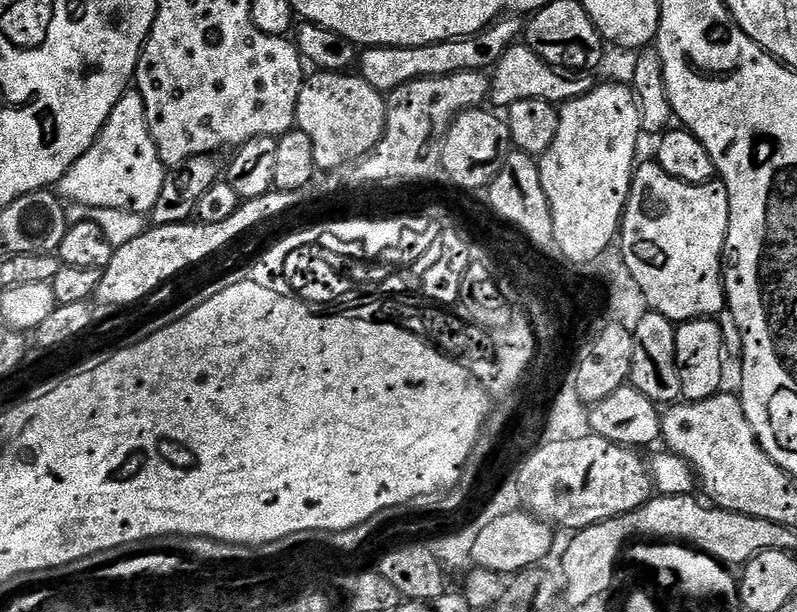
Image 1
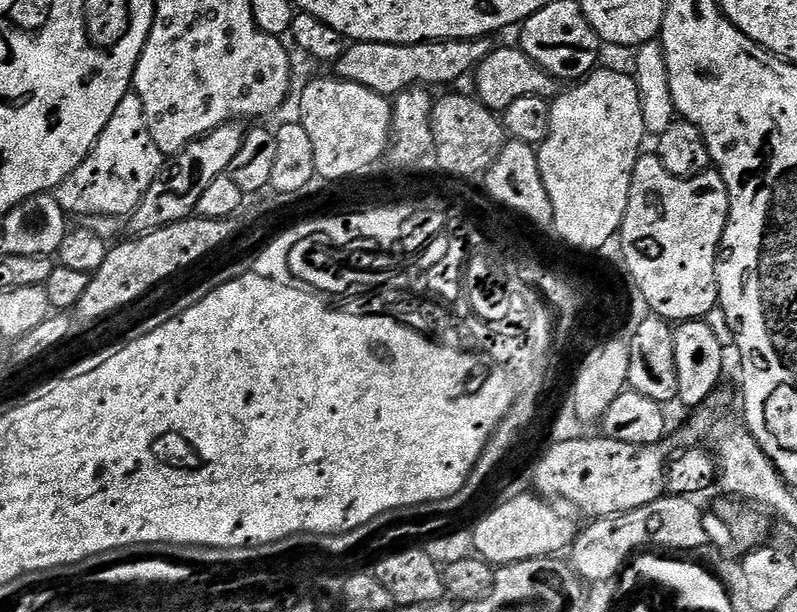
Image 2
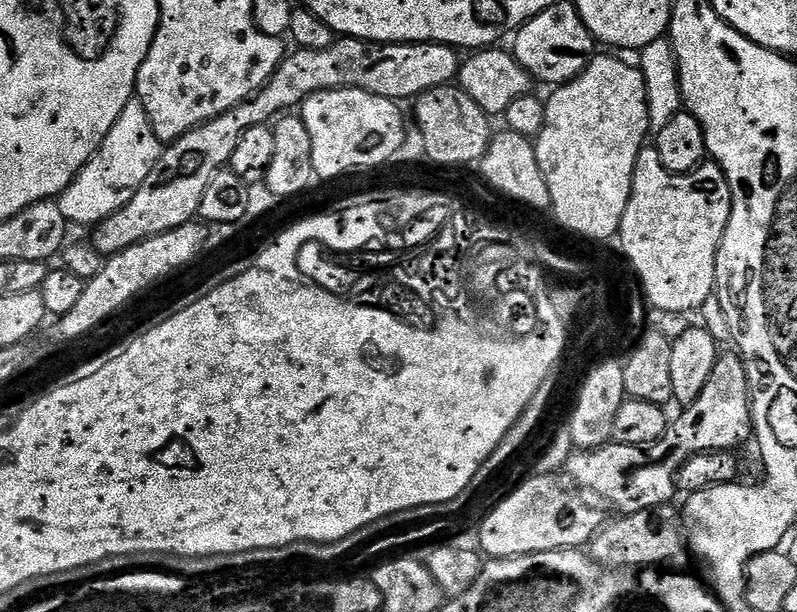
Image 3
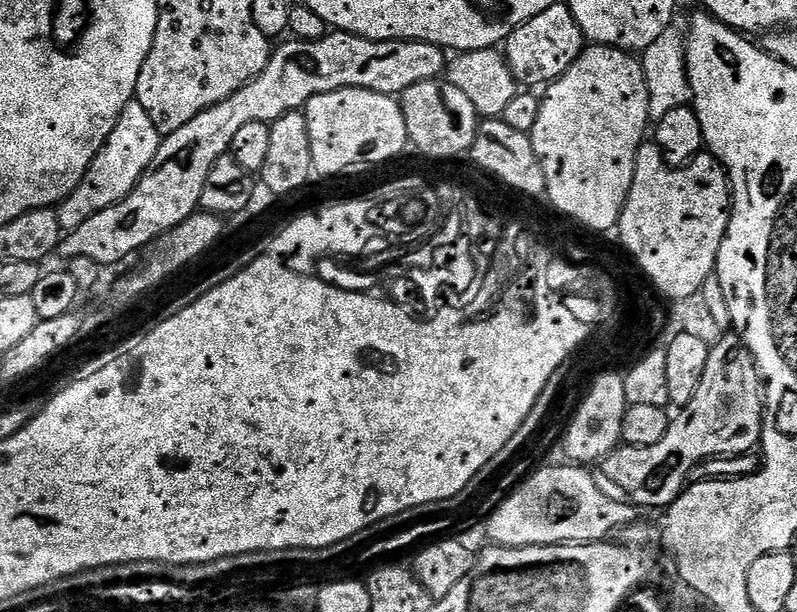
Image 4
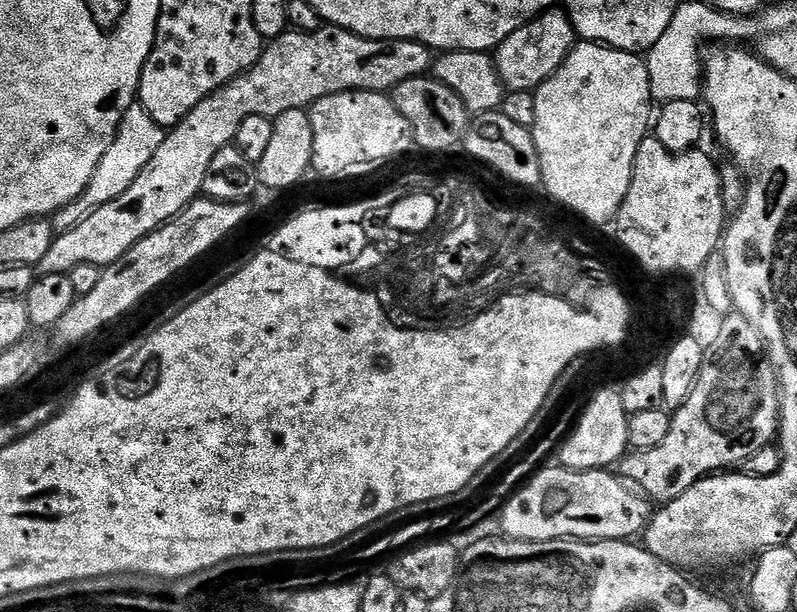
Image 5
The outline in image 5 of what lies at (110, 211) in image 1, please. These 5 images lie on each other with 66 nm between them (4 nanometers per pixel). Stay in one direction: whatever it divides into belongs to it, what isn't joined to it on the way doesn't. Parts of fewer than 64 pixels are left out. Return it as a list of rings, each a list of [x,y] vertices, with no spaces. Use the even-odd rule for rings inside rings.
[[[139,102],[131,104],[118,126],[118,134],[114,142],[110,142],[110,150],[102,154],[102,162],[98,162],[98,170],[94,170],[94,178],[90,178],[86,190],[82,190],[82,194],[78,194],[74,202],[52,213],[50,223],[53,233],[74,230],[74,226],[78,226],[78,222],[82,222],[90,214],[94,214],[98,206],[106,206],[106,202],[114,202],[114,198],[122,198],[122,194],[126,194],[126,190],[134,186],[134,178],[138,178],[138,174],[146,170],[146,162],[150,162],[150,158],[158,154],[158,146],[162,146],[165,135],[165,129],[161,128],[158,122],[154,122],[150,114],[146,114],[146,110]]]

